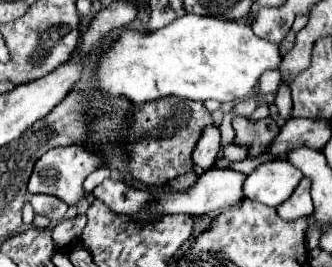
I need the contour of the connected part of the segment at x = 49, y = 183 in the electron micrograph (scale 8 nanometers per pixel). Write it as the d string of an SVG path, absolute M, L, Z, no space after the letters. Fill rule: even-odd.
M68 145L68 147L54 147L46 155L42 155L28 181L28 193L42 193L42 195L54 195L62 199L68 205L78 205L78 201L84 197L82 181L100 167L100 157L90 153L82 145Z

